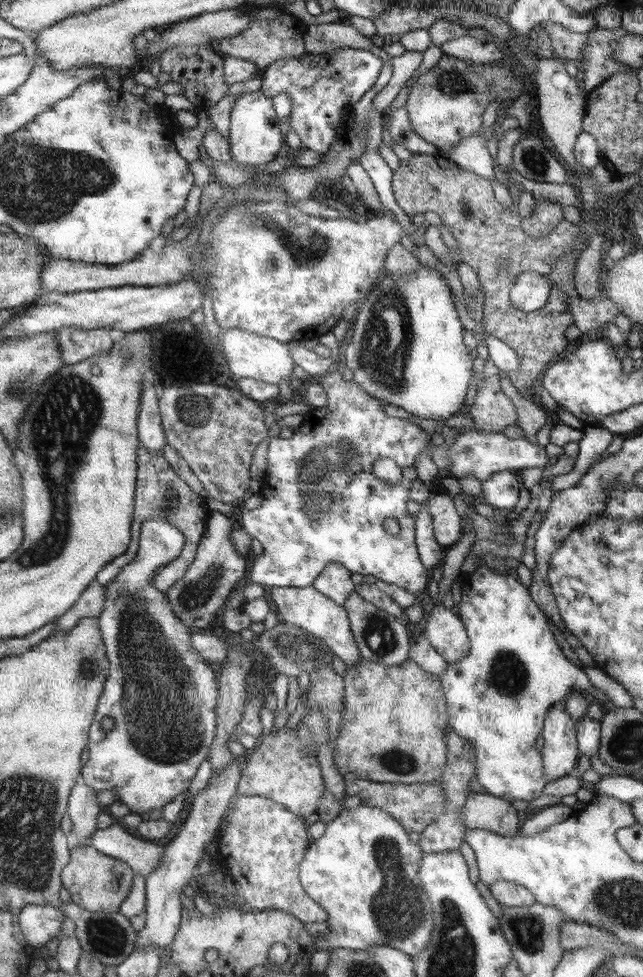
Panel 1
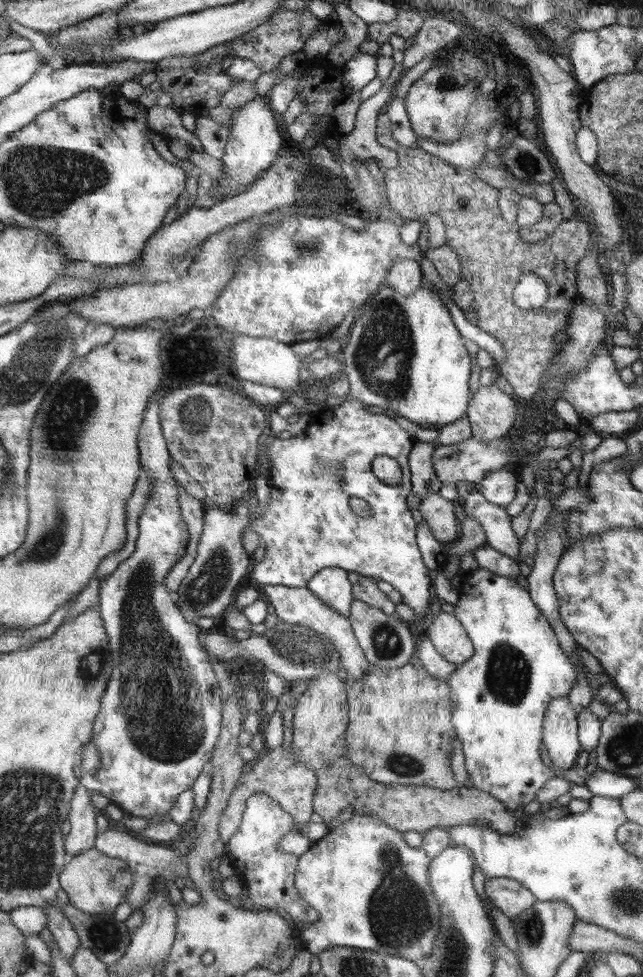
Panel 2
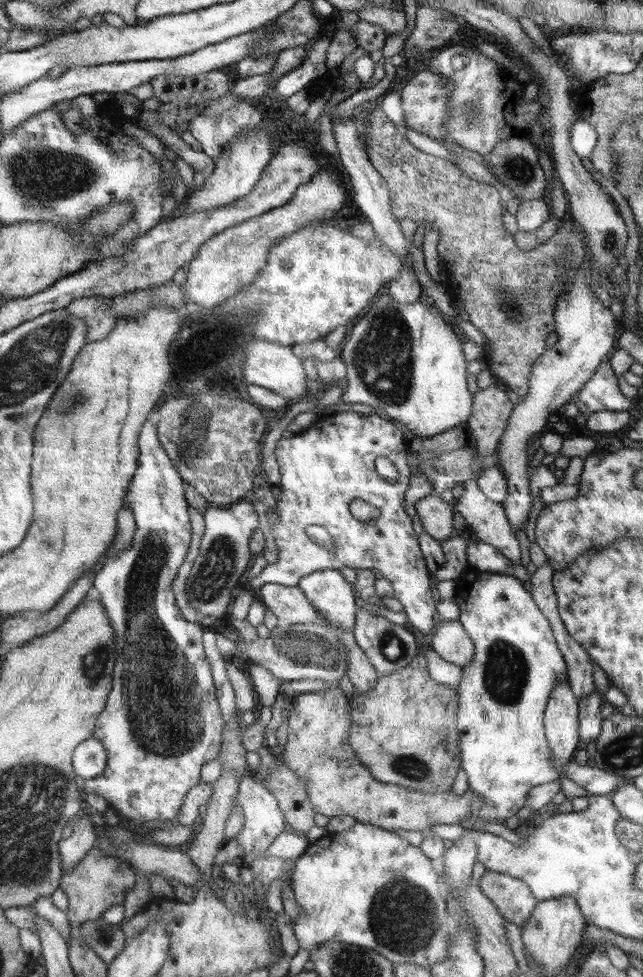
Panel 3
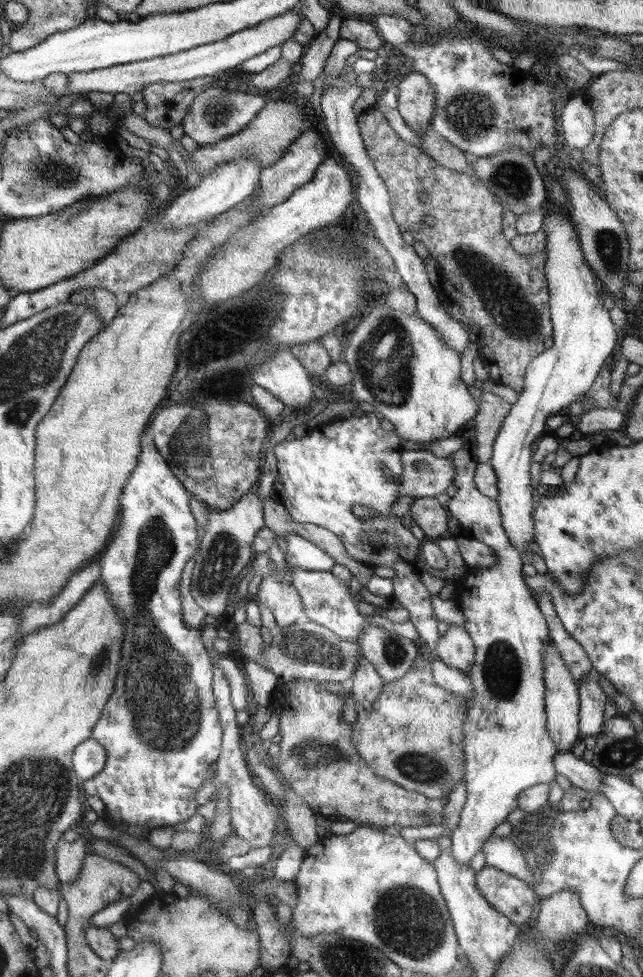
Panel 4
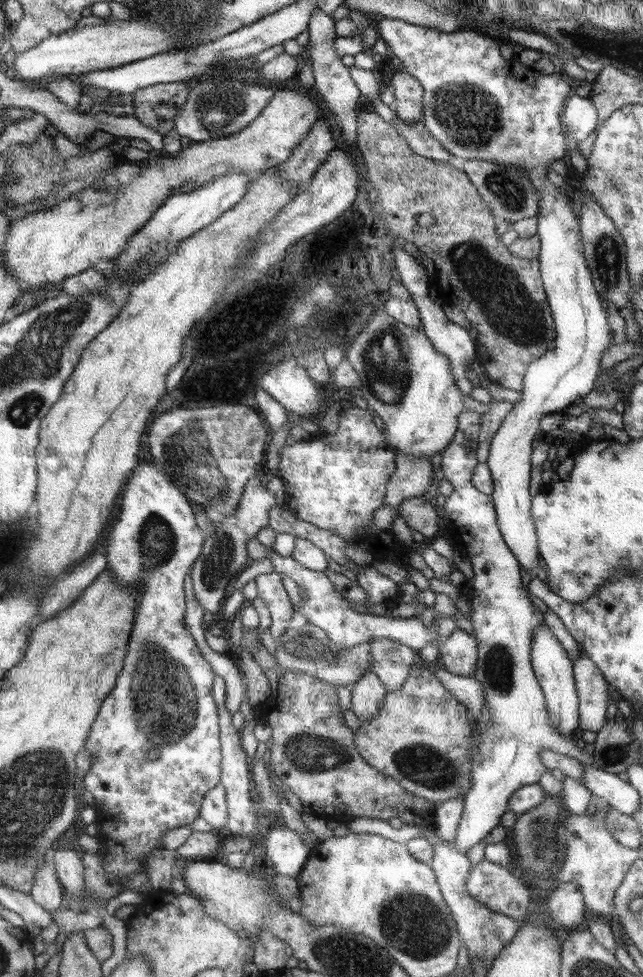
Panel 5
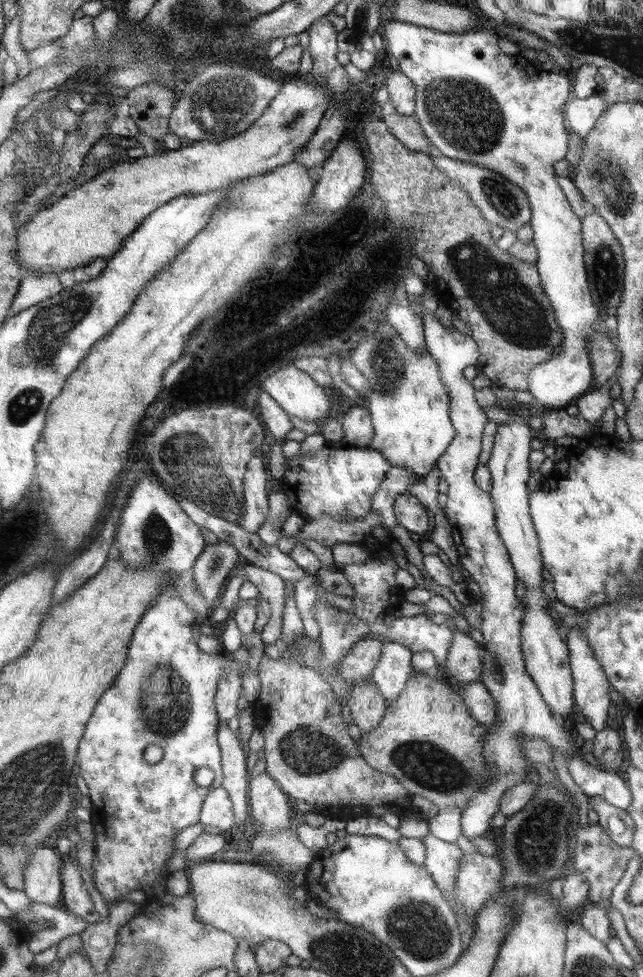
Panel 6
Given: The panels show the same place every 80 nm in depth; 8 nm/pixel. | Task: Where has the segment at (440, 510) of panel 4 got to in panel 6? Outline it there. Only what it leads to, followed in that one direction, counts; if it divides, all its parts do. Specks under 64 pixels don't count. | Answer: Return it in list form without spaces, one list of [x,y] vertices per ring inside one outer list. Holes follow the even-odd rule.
[[[400,494],[394,502],[394,514],[397,524],[404,527],[410,533],[416,533],[424,537],[424,532],[428,532],[428,512],[426,508],[418,502],[411,494]]]

